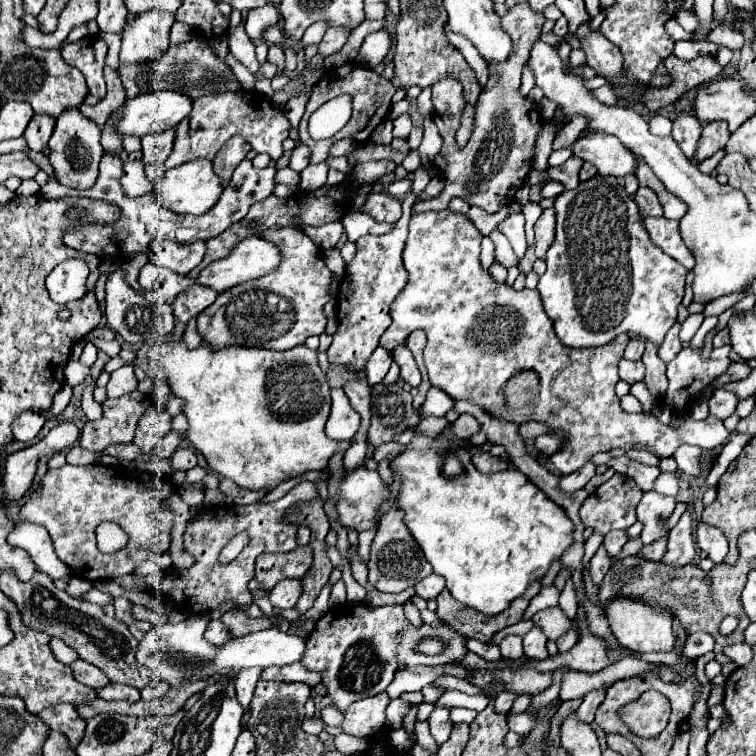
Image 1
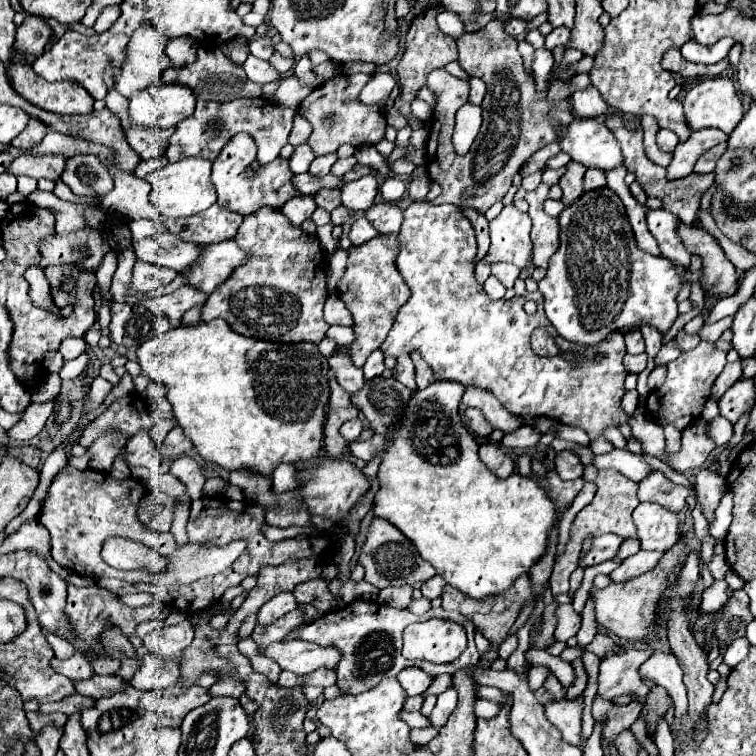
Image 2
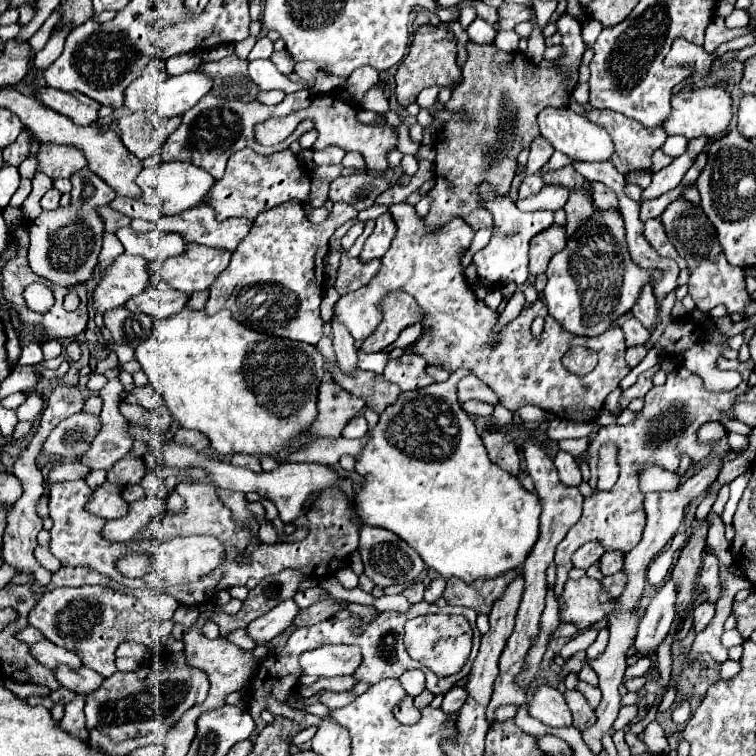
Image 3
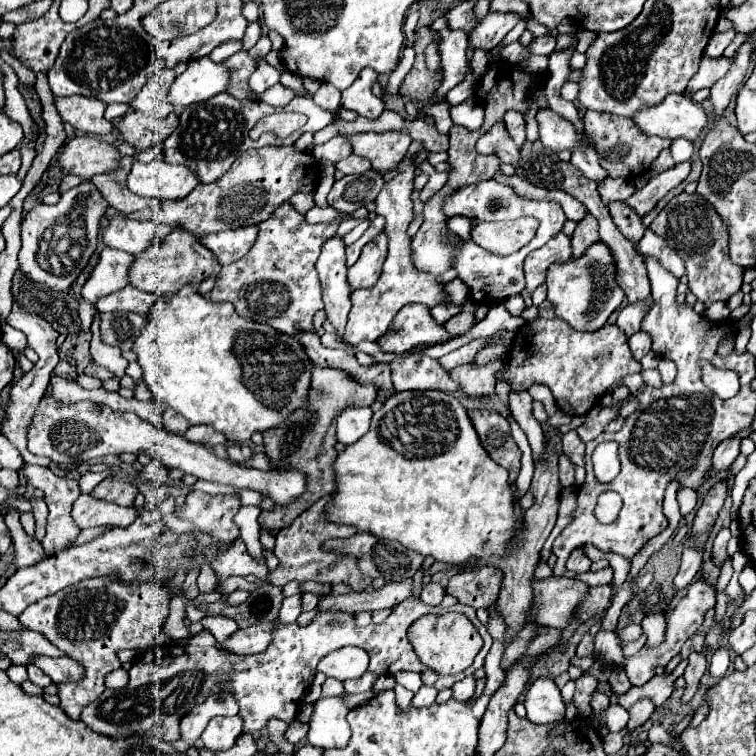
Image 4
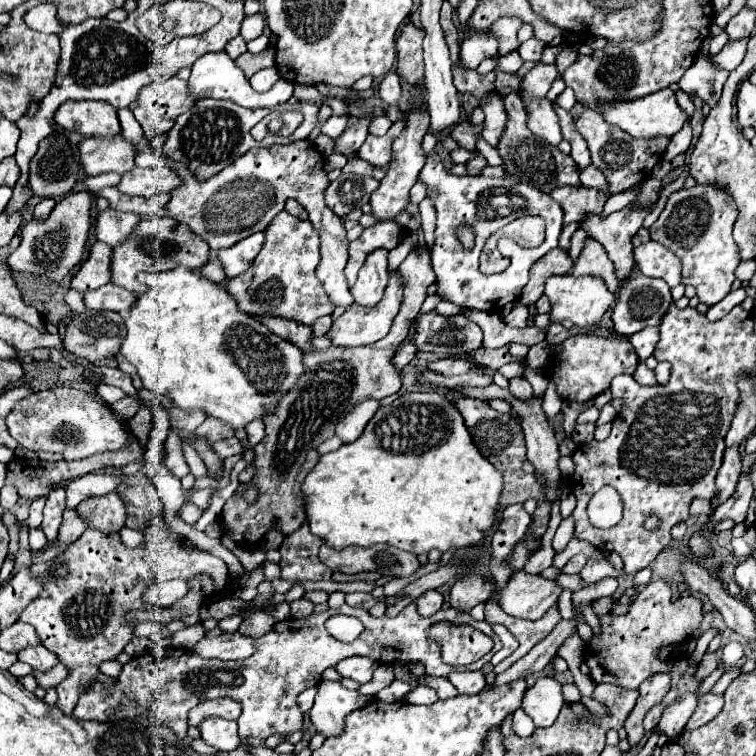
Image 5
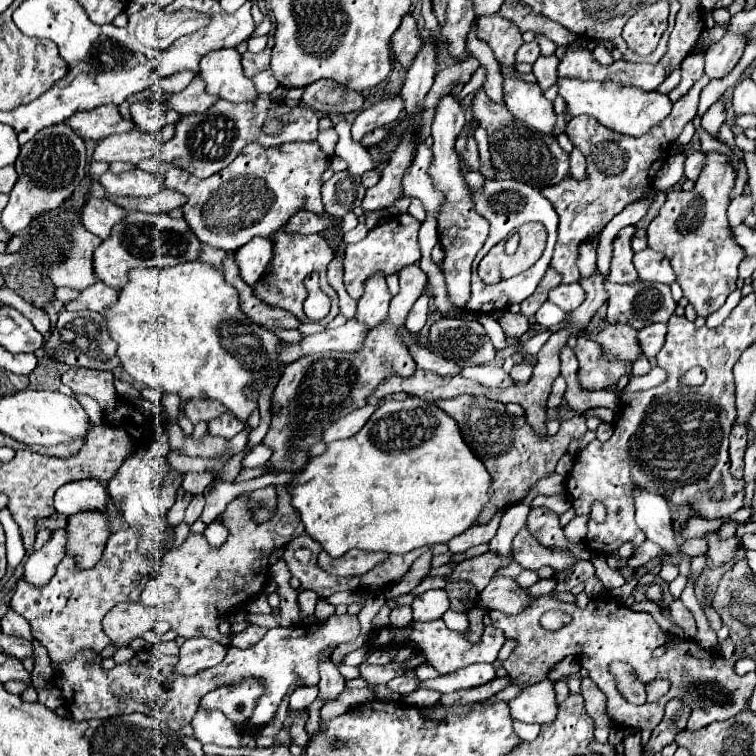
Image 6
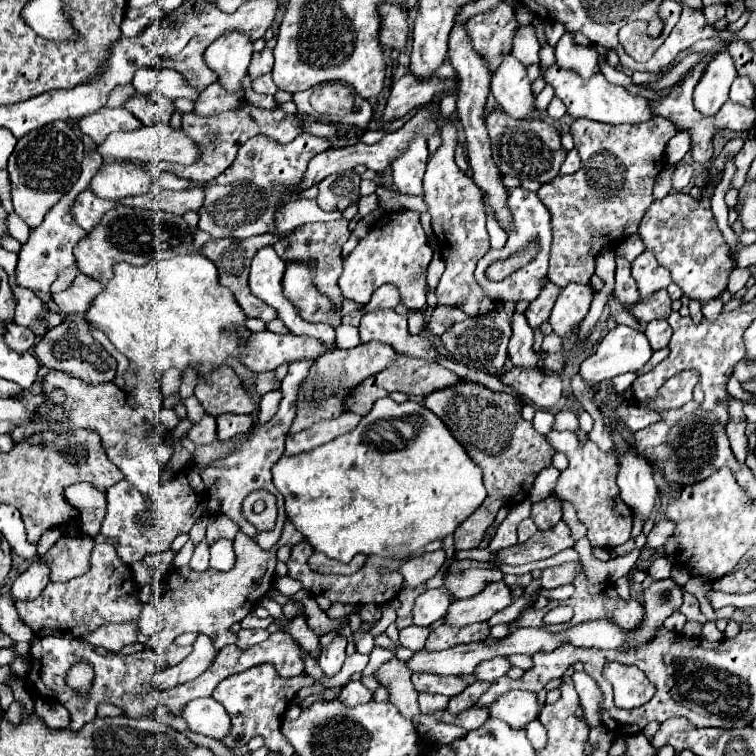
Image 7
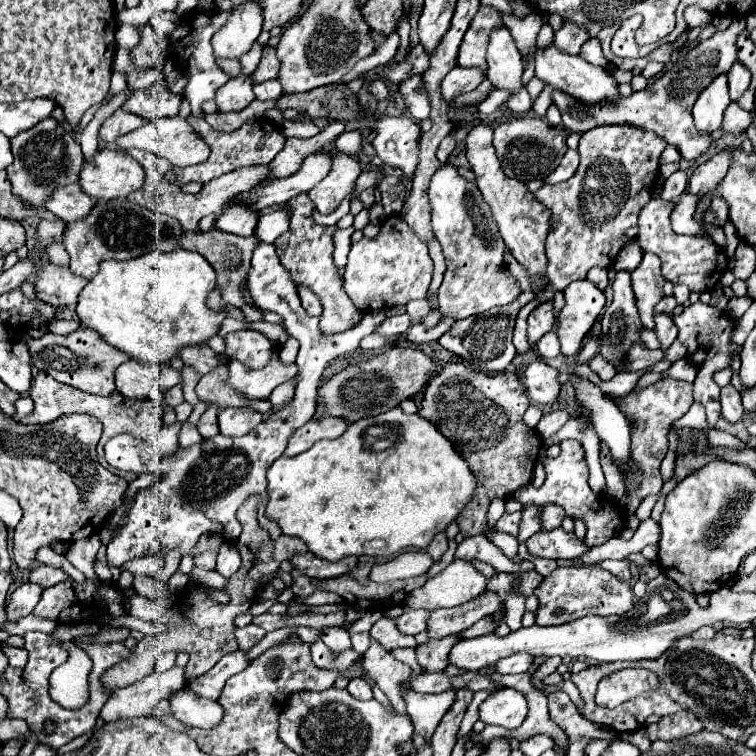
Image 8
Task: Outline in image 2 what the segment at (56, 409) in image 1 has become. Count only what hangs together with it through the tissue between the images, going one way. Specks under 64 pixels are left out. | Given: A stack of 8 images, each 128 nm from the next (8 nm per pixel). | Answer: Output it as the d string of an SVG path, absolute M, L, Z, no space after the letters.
M58 398L46 404L30 404L24 412L22 419L12 426L8 434L16 440L30 440L44 427L44 422L52 416Z

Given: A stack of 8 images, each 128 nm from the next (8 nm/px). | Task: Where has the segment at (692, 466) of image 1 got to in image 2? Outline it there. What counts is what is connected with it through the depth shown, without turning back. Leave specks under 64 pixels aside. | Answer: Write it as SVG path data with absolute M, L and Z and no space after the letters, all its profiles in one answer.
M704 468L696 476L694 486L696 486L696 498L698 498L698 504L702 508L702 514L708 520L708 524L712 524L714 522L714 510L716 510L722 494L728 490L726 480L722 476L718 476L716 472Z

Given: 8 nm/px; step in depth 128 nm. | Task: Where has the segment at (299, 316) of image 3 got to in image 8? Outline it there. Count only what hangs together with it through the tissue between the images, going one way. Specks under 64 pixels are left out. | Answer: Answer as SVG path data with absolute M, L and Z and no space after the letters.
M298 286L298 296L300 296L300 300L302 300L304 310L306 310L310 316L320 316L320 314L322 314L322 304L320 304L318 296L316 296L310 288Z

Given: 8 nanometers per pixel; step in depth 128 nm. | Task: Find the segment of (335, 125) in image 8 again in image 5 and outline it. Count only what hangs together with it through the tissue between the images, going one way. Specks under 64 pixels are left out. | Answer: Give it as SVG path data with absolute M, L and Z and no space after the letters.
M298 140L272 148L252 148L244 156L236 158L220 174L210 180L196 180L184 164L168 160L162 152L148 150L136 156L136 166L170 166L182 180L184 186L172 192L172 200L166 206L166 214L174 220L188 224L192 232L204 238L212 252L220 248L230 248L238 240L248 238L254 232L268 228L272 218L284 210L288 198L300 202L310 214L310 222L320 234L322 242L322 262L316 270L318 280L322 280L334 306L352 306L352 294L344 276L344 266L348 262L348 240L342 220L324 204L324 188L328 186L328 176L324 172L324 156L316 150L310 140Z

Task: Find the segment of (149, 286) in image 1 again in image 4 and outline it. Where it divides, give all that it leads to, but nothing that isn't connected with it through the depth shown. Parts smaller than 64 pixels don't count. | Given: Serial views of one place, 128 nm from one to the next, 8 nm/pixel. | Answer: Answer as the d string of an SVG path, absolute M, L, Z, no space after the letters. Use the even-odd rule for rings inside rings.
M104 248L100 252L100 260L90 272L88 280L82 286L82 298L96 304L98 298L108 292L118 292L128 286L128 268L132 264L132 256L128 252L120 252L114 248ZM98 314L94 316L94 324L92 324L92 340L90 340L90 354L92 354L92 360L100 366L106 366L108 370L114 372L114 378L112 380L106 380L104 382L104 388L106 390L118 390L120 384L118 380L124 376L124 370L128 366L128 362L120 356L120 350L108 350L110 346L104 346L104 342L100 340L100 332L98 332Z

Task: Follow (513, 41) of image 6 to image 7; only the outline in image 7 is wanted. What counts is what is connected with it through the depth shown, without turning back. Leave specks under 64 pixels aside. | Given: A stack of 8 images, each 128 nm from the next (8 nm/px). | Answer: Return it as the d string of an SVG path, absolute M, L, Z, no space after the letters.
M500 2L496 8L490 8L478 16L470 18L466 22L466 28L468 28L468 38L472 41L472 48L476 48L476 52L480 52L480 56L486 62L486 68L492 72L500 66L500 58L512 50L512 38L516 34L518 22L514 18L512 6L506 2Z

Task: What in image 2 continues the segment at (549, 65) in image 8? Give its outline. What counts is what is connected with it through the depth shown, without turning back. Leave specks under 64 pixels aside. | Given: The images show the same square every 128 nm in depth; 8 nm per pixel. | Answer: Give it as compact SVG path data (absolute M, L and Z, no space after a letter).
M708 78L692 86L682 98L690 130L718 128L730 134L744 116L742 100L730 78Z

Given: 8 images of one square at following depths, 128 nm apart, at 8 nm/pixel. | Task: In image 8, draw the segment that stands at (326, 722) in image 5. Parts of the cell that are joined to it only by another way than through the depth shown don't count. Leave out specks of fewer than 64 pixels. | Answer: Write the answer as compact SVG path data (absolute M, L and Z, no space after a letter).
M320 628L318 632L324 632L322 636L320 636L320 640L328 646L328 648L332 648L334 652L344 652L344 650L348 650L348 648L352 648L352 644L350 644L350 636L348 636L348 632L346 632L346 628Z

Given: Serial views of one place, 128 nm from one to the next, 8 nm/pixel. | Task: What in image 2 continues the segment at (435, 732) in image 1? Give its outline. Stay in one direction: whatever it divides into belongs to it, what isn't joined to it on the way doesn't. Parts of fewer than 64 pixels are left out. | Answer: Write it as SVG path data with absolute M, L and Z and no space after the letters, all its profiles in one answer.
M454 688L442 692L442 694L438 696L438 704L434 706L434 710L432 710L432 714L430 714L430 722L432 722L434 726L442 728L442 726L446 724L448 716L454 712L456 702L458 702L458 696L456 696L456 690L454 690Z

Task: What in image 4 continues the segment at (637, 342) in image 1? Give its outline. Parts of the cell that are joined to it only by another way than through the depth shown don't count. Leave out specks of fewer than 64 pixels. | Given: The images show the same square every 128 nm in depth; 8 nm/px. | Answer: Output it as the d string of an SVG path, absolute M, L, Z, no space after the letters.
M648 298L648 300L638 300L634 304L626 304L620 314L618 314L618 320L616 320L616 326L626 334L626 336L632 336L640 330L640 324L644 320L644 314L650 312L654 300Z

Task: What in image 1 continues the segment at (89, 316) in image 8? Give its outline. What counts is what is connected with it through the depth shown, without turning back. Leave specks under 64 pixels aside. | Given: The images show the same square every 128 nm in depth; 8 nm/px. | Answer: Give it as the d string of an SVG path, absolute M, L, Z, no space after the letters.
M172 340L172 342L162 342L162 344L156 344L150 348L148 352L148 364L150 364L150 372L152 376L162 376L166 378L166 382L170 384L172 388L172 394L176 398L182 398L184 400L184 406L182 406L182 412L184 416L188 418L188 428L186 428L186 438L188 442L192 444L192 448L196 448L208 462L210 470L214 470L216 474L224 476L224 478L230 478L234 480L238 486L242 488L248 488L248 490L260 490L260 488L276 488L280 482L288 480L288 478L296 478L296 476L302 476L304 472L308 470L324 470L330 456L338 450L347 450L351 442L348 441L336 441L330 440L326 434L324 434L324 424L328 420L328 414L330 414L330 386L328 386L328 380L326 380L326 374L322 372L320 364L318 364L318 354L310 348L306 348L304 344L302 346L296 346L288 352L272 352L272 350L260 350L260 348L240 348L236 344L228 344L220 350L212 350L210 344L206 340L202 340L202 344L194 350L190 350L184 340Z

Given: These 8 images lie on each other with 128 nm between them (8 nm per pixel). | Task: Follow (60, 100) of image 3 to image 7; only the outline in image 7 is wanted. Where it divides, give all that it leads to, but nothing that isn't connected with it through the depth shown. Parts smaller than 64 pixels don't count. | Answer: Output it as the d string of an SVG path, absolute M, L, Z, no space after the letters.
M104 106L100 112L94 112L92 116L84 116L78 122L78 128L82 134L88 134L96 144L102 144L108 134L118 130L136 130L140 128L140 120L136 120L126 108L108 108Z

